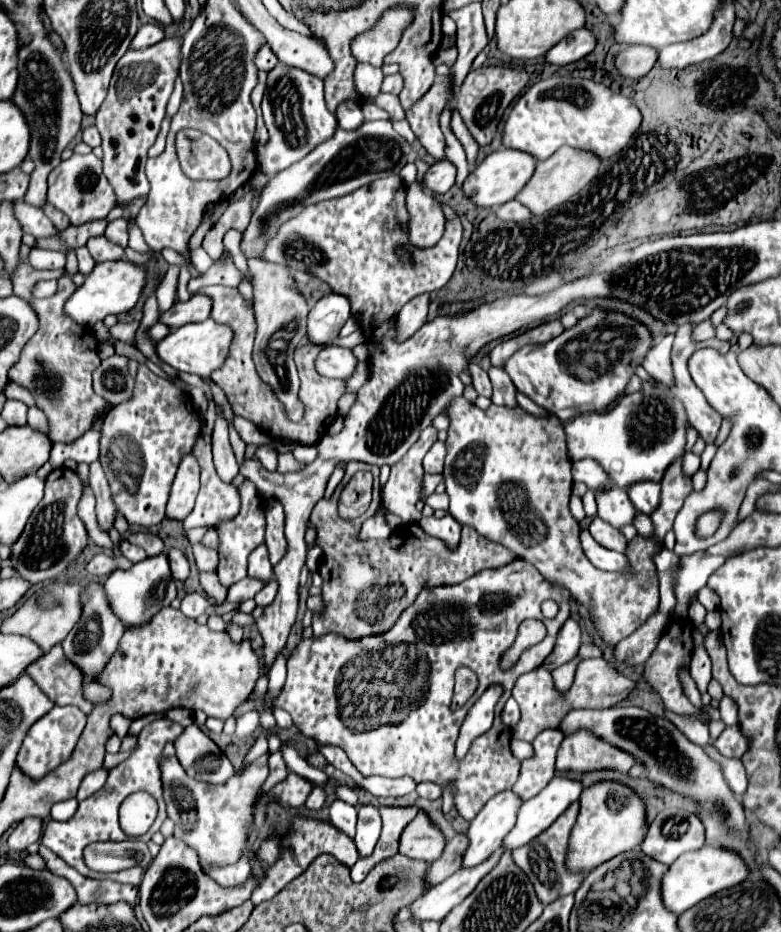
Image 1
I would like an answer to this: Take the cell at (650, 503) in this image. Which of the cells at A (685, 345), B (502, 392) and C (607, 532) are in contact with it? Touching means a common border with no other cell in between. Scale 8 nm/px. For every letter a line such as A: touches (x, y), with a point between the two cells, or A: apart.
A: touches (642, 480)
B: apart
C: apart

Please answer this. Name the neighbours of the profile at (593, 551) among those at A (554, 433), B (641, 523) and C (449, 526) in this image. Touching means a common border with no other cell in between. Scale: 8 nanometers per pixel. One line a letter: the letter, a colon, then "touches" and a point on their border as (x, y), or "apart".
A: touches (593, 564)
B: apart
C: apart

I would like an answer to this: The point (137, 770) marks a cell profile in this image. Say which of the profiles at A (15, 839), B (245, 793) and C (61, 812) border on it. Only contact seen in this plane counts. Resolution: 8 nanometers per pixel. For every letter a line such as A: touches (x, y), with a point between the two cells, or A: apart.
A: touches (41, 831)
B: touches (162, 787)
C: touches (68, 819)

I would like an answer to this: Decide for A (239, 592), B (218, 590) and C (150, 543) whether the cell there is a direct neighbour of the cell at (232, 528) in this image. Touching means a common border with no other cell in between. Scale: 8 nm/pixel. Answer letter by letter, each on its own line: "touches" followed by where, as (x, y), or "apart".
A: touches (236, 581)
B: touches (219, 580)
C: apart

